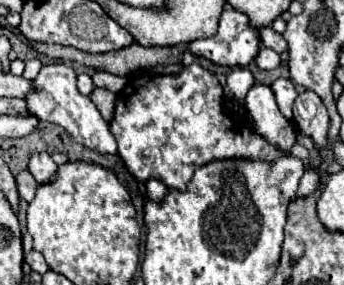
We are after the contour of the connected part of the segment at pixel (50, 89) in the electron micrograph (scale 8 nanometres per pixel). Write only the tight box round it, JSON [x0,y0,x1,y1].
[26,64,118,154]

